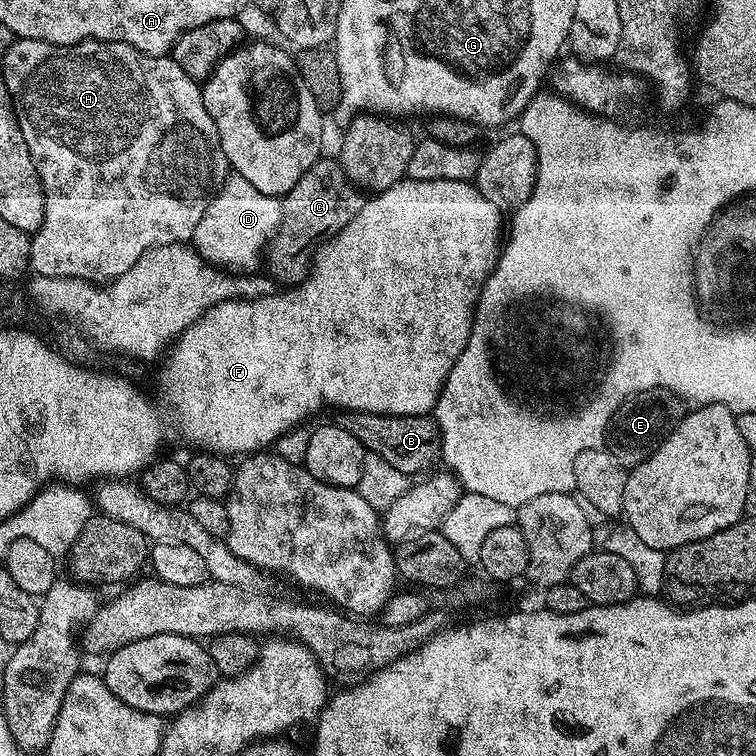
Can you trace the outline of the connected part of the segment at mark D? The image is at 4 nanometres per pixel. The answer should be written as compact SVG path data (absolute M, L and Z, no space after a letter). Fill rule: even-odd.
M232 174L225 180L212 205L202 214L202 222L194 226L190 241L208 264L233 274L252 274L261 267L266 249L275 236L282 218L283 203L270 194L262 194L258 186L250 186L246 178Z

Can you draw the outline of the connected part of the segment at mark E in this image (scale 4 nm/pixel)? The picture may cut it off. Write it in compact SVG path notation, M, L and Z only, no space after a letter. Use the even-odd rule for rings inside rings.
M651 388L640 392L637 396L631 396L629 400L620 403L618 410L608 422L608 429L604 431L603 447L611 456L618 458L624 469L637 468L639 464L646 462L646 458L650 458L650 454L654 454L654 450L658 450L658 446L678 426L684 415L685 401L670 390Z

